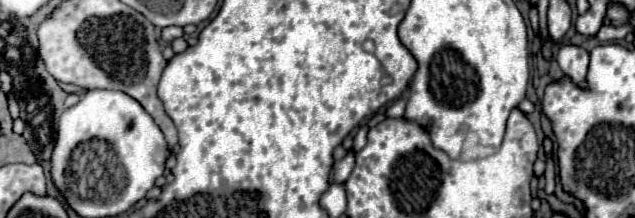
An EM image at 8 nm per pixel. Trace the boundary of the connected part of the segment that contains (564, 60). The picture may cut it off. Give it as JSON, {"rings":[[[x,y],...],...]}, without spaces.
{"rings":[[[562,46],[558,56],[556,56],[562,72],[580,88],[586,88],[586,74],[588,74],[588,64],[590,64],[590,56],[584,48],[578,46]]]}

